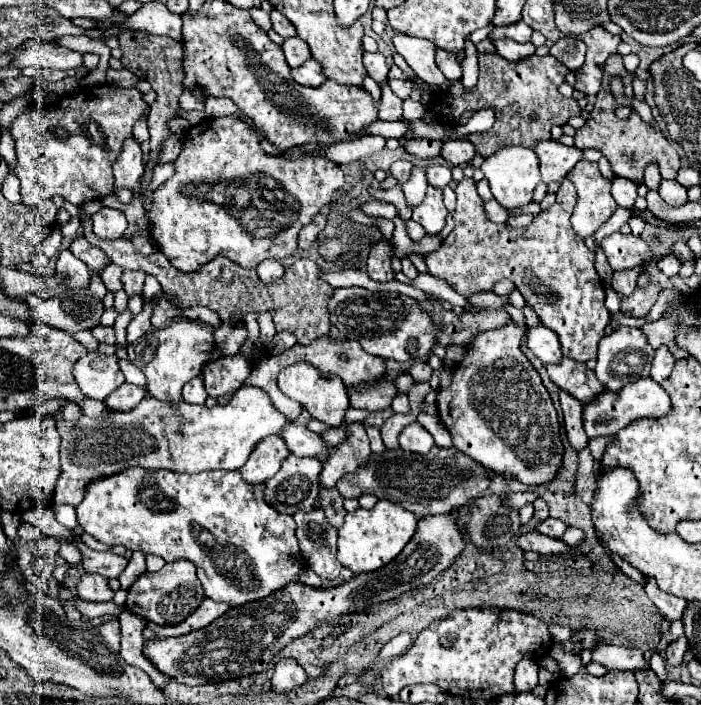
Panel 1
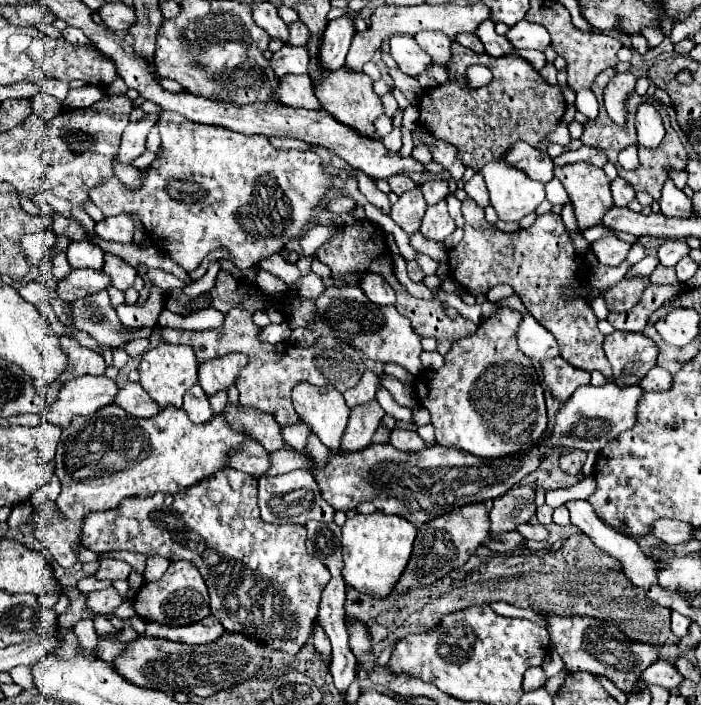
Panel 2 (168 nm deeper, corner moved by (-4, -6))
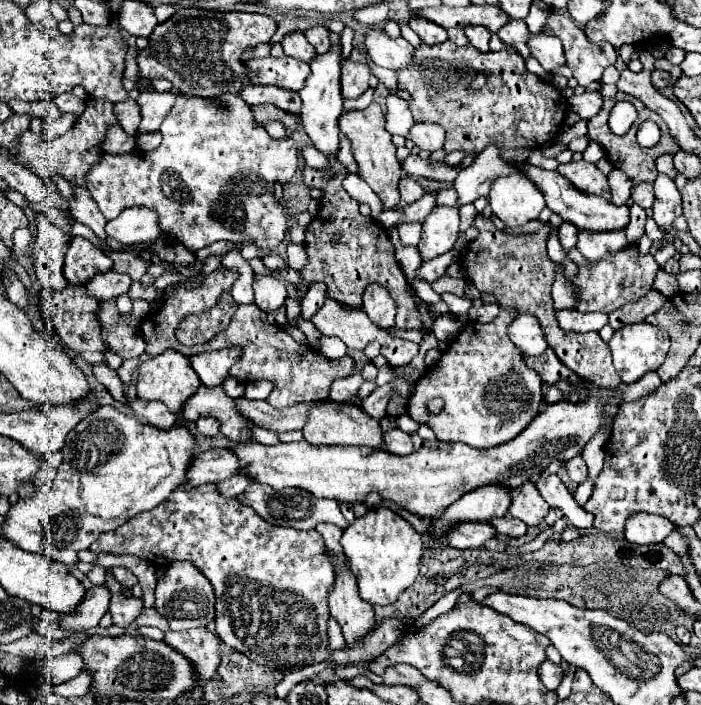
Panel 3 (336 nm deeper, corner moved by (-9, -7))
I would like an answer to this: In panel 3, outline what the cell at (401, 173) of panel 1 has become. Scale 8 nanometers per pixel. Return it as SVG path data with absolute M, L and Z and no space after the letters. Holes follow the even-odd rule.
M404 175L404 177L400 179L400 195L402 195L402 201L404 201L404 203L414 203L414 201L418 201L424 193L426 193L426 191L418 185L416 179L412 179L412 177L408 177L408 175Z

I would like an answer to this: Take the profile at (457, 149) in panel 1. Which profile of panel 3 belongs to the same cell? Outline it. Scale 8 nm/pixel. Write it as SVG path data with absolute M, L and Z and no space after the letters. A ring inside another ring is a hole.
M422 121L422 123L414 123L410 133L408 133L408 139L412 139L414 145L418 145L420 149L426 149L426 151L436 151L436 149L442 149L444 145L444 129L436 123L428 123L428 121Z

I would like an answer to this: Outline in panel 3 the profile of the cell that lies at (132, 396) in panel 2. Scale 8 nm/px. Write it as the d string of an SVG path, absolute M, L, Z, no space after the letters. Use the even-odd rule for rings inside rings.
M128 399L128 407L134 411L134 415L146 419L150 425L158 429L170 429L176 423L176 415L168 411L168 407L160 401L138 401Z

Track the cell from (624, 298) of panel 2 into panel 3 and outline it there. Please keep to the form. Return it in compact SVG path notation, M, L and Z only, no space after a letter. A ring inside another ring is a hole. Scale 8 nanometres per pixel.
M630 243L626 249L606 255L604 259L596 261L584 267L578 267L576 277L570 279L570 283L578 289L578 301L576 301L576 311L580 313L590 313L590 311L602 311L602 313L612 313L616 309L620 309L620 305L630 303L630 301L638 301L640 297L644 297L650 289L652 289L652 281L656 277L656 273L660 271L660 265L654 261L654 257L648 255L640 255L638 253L638 245Z

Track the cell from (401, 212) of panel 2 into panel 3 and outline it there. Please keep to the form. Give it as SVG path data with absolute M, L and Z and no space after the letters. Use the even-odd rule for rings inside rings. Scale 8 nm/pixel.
M408 223L400 225L398 237L400 237L400 245L404 247L416 245L416 241L420 241L420 225L408 225Z

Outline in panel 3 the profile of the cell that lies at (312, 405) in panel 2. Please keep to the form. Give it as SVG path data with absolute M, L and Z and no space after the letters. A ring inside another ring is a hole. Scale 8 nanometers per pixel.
M322 401L310 409L310 419L302 429L304 439L318 447L318 445L366 445L372 449L384 449L382 429L376 419L366 417L366 413L352 405L342 405L336 401Z

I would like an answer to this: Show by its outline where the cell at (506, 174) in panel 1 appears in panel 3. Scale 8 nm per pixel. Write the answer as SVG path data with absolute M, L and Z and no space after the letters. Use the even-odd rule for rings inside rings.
M522 173L498 177L490 187L488 205L506 227L520 227L534 221L546 207L536 185Z

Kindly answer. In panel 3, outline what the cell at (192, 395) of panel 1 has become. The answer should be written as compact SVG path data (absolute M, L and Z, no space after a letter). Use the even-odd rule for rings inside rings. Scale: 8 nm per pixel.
M200 417L200 421L196 421L196 429L206 437L214 437L220 433L220 421L214 417Z

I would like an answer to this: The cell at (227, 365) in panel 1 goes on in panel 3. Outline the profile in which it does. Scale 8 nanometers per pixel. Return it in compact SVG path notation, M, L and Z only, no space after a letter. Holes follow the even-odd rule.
M228 347L220 351L196 353L190 357L190 365L206 387L216 387L216 385L222 385L222 381L228 377L228 369L238 359L240 359L240 349Z

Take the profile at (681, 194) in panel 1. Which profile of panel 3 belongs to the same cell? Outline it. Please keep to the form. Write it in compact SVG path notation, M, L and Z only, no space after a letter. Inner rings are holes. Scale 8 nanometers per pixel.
M660 173L654 181L654 193L656 199L652 205L652 219L658 227L672 227L672 221L682 215L680 191L670 177L664 177Z

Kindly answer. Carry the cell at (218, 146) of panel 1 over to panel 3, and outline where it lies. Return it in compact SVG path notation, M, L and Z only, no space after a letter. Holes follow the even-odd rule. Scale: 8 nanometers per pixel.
M178 93L174 107L162 121L162 137L162 145L154 151L134 149L122 155L104 153L104 157L92 165L86 175L86 189L106 219L116 219L116 215L128 207L154 209L162 231L168 237L182 241L190 251L222 239L232 243L252 241L256 247L268 251L280 245L288 231L290 215L284 203L274 201L274 183L286 185L298 171L300 159L296 143L290 137L272 139L266 129L254 121L250 107L232 93L216 97L216 105L206 97Z

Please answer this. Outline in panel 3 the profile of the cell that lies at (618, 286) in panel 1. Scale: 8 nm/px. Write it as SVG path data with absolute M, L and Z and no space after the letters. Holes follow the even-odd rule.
M668 241L668 243L664 243L664 245L654 253L654 259L658 261L660 267L664 267L664 263L666 263L670 257L674 257L674 253L676 253L676 247L674 247L672 241Z

